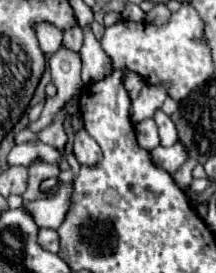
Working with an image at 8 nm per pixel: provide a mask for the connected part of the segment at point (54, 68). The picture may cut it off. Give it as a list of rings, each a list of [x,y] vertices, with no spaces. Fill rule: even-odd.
[[[60,44],[60,48],[48,56],[48,70],[58,92],[54,98],[46,100],[40,118],[36,122],[28,122],[30,132],[40,132],[42,128],[46,128],[46,124],[50,124],[50,120],[54,120],[54,116],[58,114],[58,108],[64,108],[66,102],[82,90],[80,64],[80,54],[66,48],[64,44]]]

